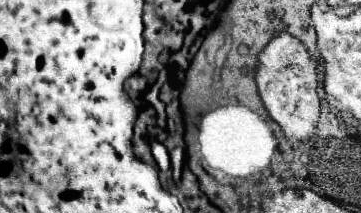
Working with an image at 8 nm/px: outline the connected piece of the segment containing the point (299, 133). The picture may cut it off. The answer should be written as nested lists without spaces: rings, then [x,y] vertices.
[[[289,34],[275,36],[259,54],[257,88],[269,116],[283,128],[287,138],[307,140],[319,120],[319,96],[317,96],[317,60],[307,48]]]

